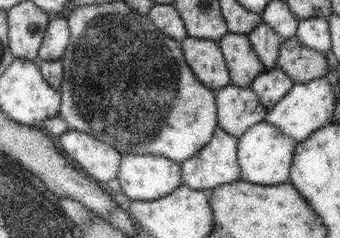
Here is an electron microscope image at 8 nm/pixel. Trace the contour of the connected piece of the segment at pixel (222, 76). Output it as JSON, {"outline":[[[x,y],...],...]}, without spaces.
{"outline":[[[187,37],[180,41],[195,77],[214,92],[230,84],[229,68],[218,41]]]}

